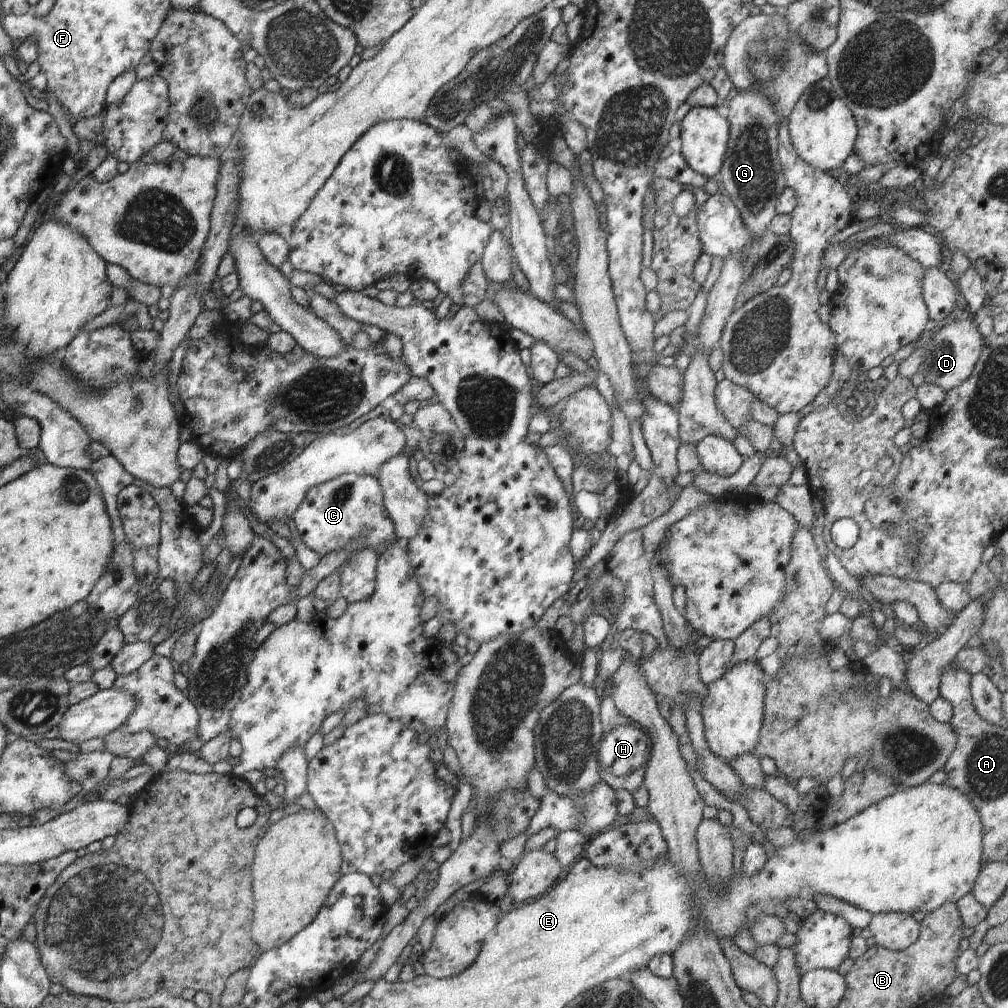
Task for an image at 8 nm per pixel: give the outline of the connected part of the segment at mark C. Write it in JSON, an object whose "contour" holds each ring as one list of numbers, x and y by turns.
{"contour":[[346,473,343,475,340,475,339,477,333,478,332,480,329,480,328,482,319,484,318,486,313,486,307,493,306,498,299,504,298,508,295,510,295,513,292,516,296,528,304,542,304,544,310,548,310,550,314,550,316,554,320,554,321,558,323,556,326,556,329,552,332,552,333,550,338,550,339,548,342,548,348,540,352,540,352,538,358,538,359,540,359,547,358,550,354,550,351,552,348,556,348,559,346,560,347,563,349,561,349,558,356,552,359,551,360,548,368,548,372,547,375,550,375,553,378,553,379,556,384,552,384,549,387,548,388,545,391,545,394,541,399,541,396,533,395,533,395,526,393,525,392,520,390,520,390,517,388,516,388,511,384,508,383,505,383,490,380,486,380,483,378,482,378,479,374,475,364,475,360,476,354,473]]}

